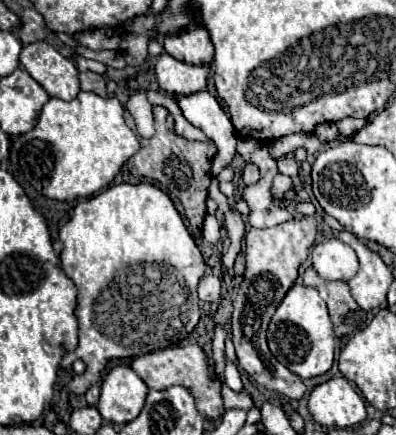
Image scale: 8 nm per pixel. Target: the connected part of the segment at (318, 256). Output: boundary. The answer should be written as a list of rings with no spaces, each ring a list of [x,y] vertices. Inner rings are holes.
[[[326,239],[314,245],[310,261],[318,275],[328,281],[350,281],[358,271],[354,249],[340,239]]]

